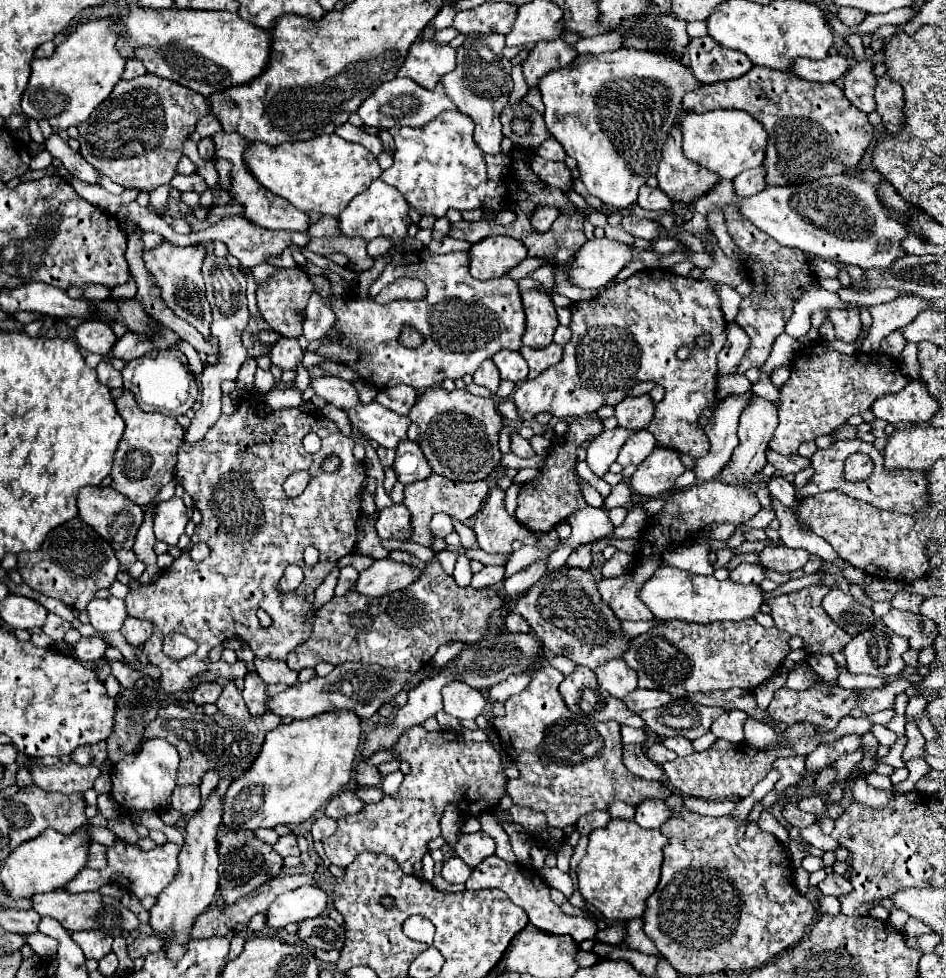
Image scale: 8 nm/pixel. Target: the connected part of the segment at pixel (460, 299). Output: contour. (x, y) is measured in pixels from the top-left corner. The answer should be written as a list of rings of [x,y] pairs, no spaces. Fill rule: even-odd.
[[[399,251],[393,255],[393,261],[383,269],[383,273],[371,283],[369,297],[363,299],[355,287],[345,293],[347,297],[331,297],[331,283],[325,277],[309,275],[309,281],[313,283],[313,289],[321,295],[323,303],[329,305],[335,313],[335,337],[323,341],[317,355],[347,365],[365,381],[369,381],[375,389],[387,389],[395,385],[409,385],[413,389],[429,389],[435,383],[441,383],[443,379],[463,379],[467,373],[475,373],[475,369],[489,357],[493,357],[501,349],[519,351],[521,349],[521,337],[525,333],[525,313],[521,305],[521,293],[517,289],[517,281],[509,277],[479,281],[469,275],[469,259],[467,253],[447,253],[447,255],[435,255],[427,251]],[[397,277],[413,277],[427,285],[427,297],[421,301],[391,301],[387,305],[379,305],[375,297],[383,287],[393,283]],[[403,325],[411,325],[419,329],[425,335],[425,343],[419,349],[409,349],[399,345],[397,337],[401,333]]]

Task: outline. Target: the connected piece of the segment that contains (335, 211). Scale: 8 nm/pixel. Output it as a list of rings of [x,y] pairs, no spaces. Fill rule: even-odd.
[[[323,135],[309,141],[285,141],[277,147],[249,143],[245,149],[245,165],[267,191],[287,199],[299,211],[333,217],[339,217],[349,201],[381,175],[377,159],[363,145],[349,143],[337,135]]]

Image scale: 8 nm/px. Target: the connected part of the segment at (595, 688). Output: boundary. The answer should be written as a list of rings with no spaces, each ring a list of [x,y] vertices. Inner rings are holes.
[[[577,667],[571,675],[567,675],[559,685],[559,693],[569,711],[575,715],[589,715],[595,721],[615,719],[621,725],[645,727],[643,719],[629,711],[621,699],[601,693],[597,677],[589,667]]]

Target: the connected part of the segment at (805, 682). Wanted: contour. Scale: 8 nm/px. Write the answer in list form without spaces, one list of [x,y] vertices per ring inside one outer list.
[[[799,667],[797,671],[789,673],[785,687],[789,687],[789,689],[807,689],[811,685],[811,679],[813,679],[813,673],[807,667]]]

